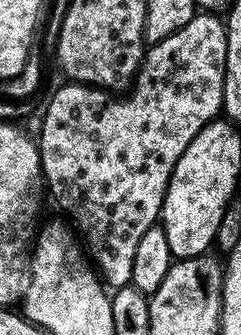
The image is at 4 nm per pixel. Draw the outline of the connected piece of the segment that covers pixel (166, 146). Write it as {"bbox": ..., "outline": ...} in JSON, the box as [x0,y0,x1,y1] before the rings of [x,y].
{"bbox":[38,20,224,289],"outline":[[[202,20],[186,22],[182,30],[145,51],[140,71],[125,100],[91,84],[64,82],[44,108],[38,135],[43,183],[46,188],[48,184],[53,198],[65,212],[63,215],[74,225],[83,247],[90,253],[91,263],[109,289],[131,285],[138,241],[160,220],[170,174],[178,158],[182,158],[182,150],[194,142],[198,130],[221,115],[224,107],[222,60],[219,55],[208,56]]]}

